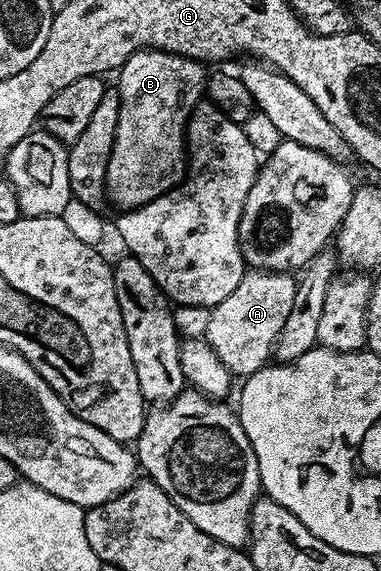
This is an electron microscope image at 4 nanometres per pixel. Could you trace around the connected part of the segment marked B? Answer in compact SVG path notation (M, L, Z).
M161 49L138 50L118 71L120 86L120 110L118 127L112 140L112 154L108 160L108 174L104 176L106 197L117 205L117 210L137 209L140 205L158 199L164 193L176 188L186 176L186 138L188 120L194 107L205 96L206 72L201 62L183 57L177 53L167 53Z

